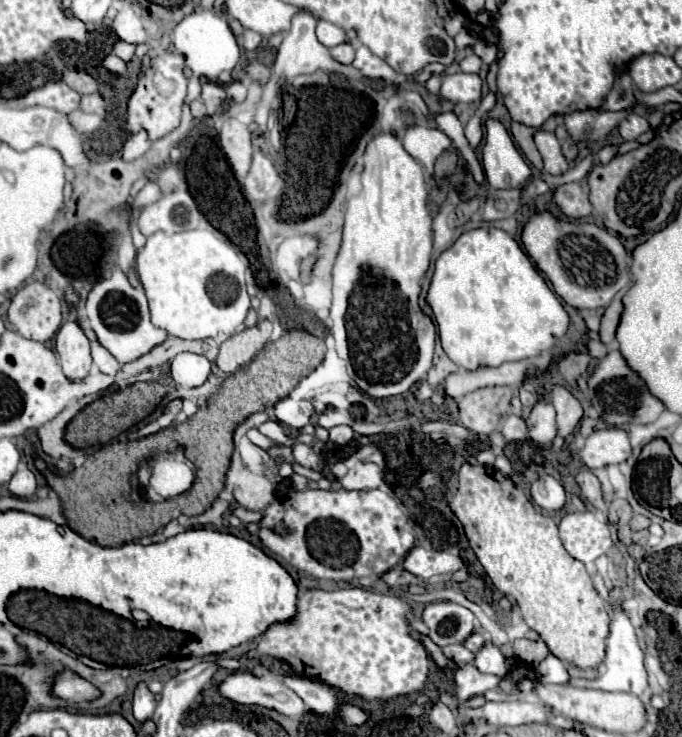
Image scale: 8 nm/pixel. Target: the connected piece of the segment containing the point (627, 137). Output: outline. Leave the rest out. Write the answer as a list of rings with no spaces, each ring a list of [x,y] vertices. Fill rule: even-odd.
[[[630,113],[622,123],[620,123],[620,135],[624,137],[624,141],[632,141],[638,139],[642,133],[646,133],[650,129],[650,123],[646,117]]]

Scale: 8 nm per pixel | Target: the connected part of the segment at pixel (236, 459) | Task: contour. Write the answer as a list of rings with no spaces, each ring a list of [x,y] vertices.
[[[238,453],[232,457],[230,471],[226,473],[226,489],[232,491],[234,499],[246,509],[264,509],[274,499],[276,485],[268,475],[252,473]]]

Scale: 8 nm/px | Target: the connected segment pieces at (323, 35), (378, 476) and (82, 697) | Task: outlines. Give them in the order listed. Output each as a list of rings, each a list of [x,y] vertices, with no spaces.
[[[316,17],[316,19],[318,19],[316,35],[318,35],[320,43],[324,43],[326,47],[334,47],[334,45],[346,41],[346,33],[344,33],[344,29],[340,29],[340,27],[336,27],[336,25],[332,25],[332,23],[320,19],[320,17]]]
[[[358,463],[354,465],[342,479],[344,489],[378,489],[382,485],[384,473],[374,463]]]
[[[64,671],[56,679],[56,683],[52,687],[52,695],[68,699],[68,701],[90,701],[90,699],[98,697],[98,691],[96,691],[96,687],[92,687],[88,681],[80,679],[78,675]]]

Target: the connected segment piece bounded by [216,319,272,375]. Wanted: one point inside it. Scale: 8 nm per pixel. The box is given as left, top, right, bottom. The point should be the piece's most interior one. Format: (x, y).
(238, 351)

